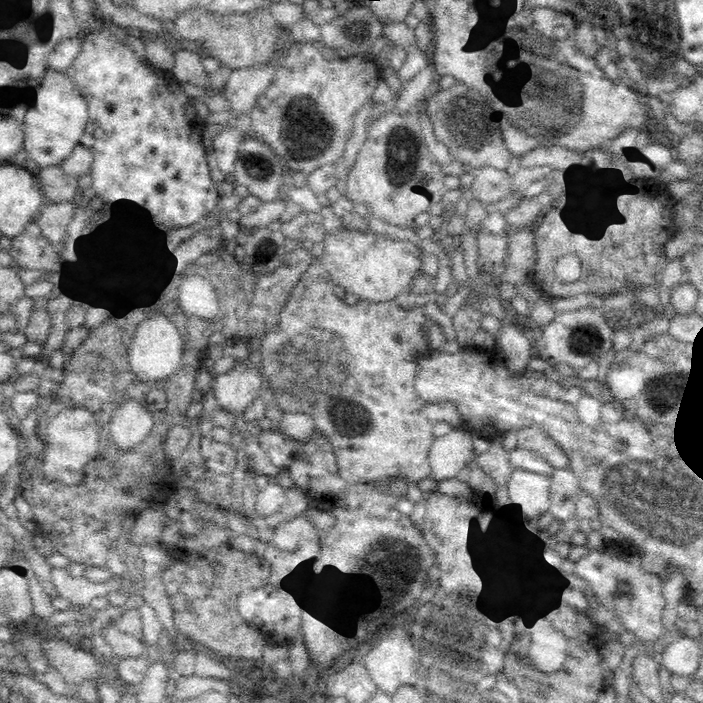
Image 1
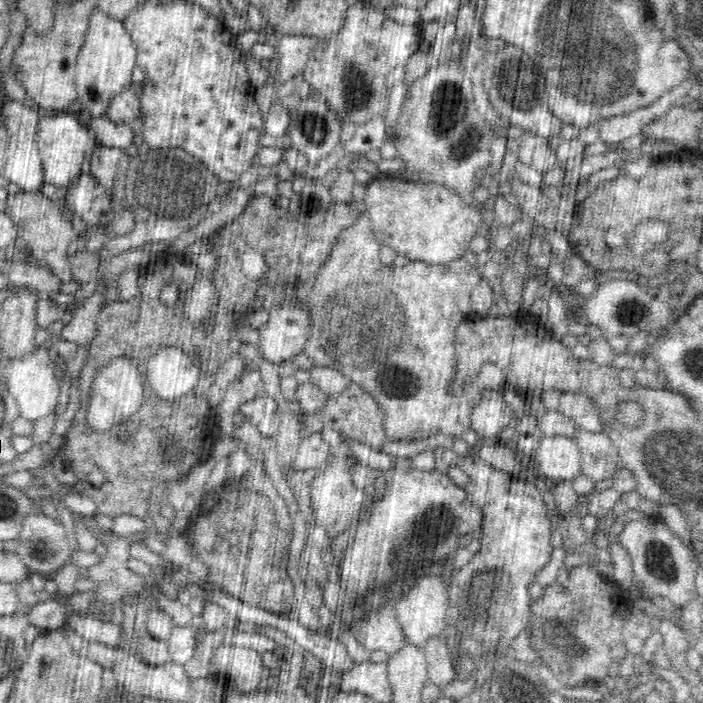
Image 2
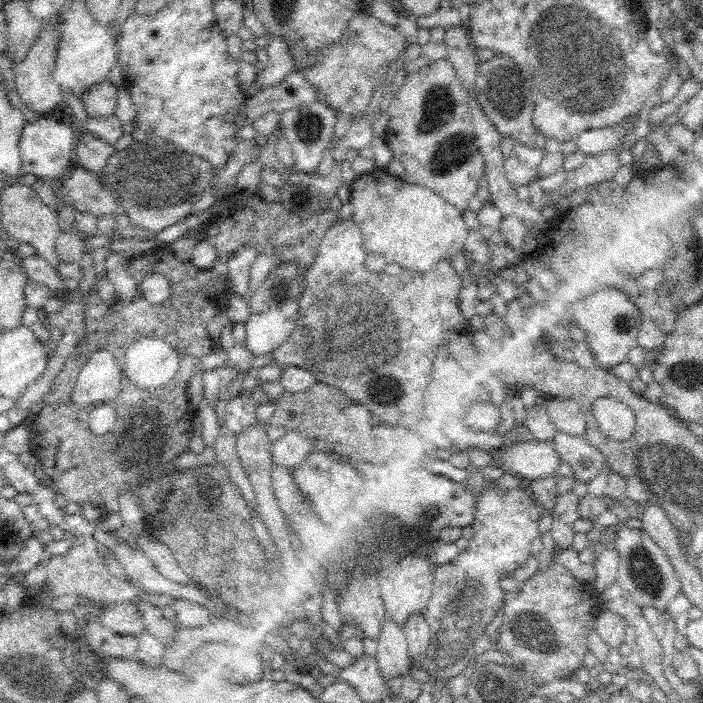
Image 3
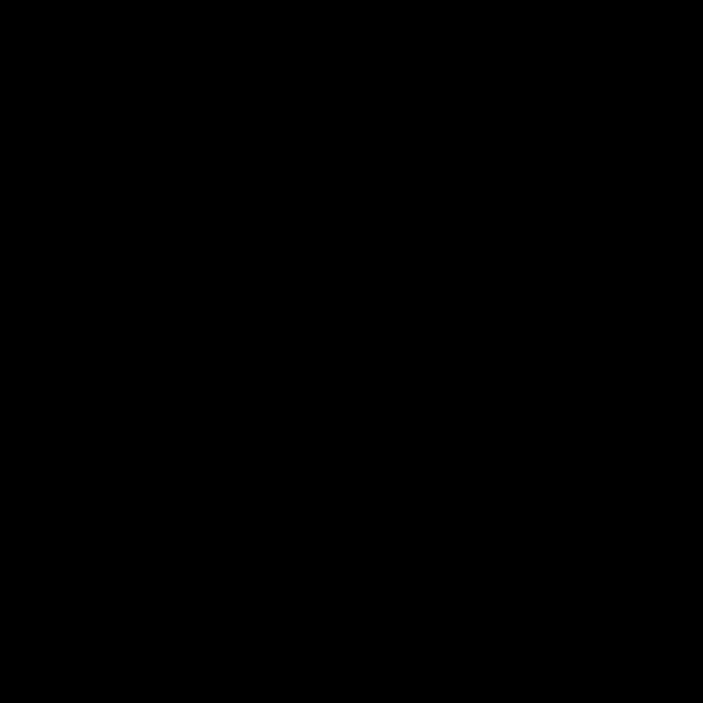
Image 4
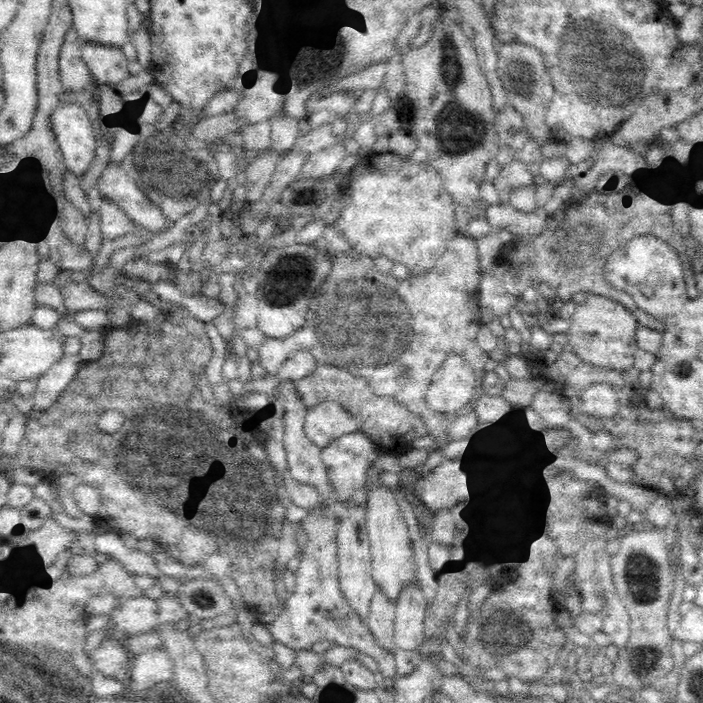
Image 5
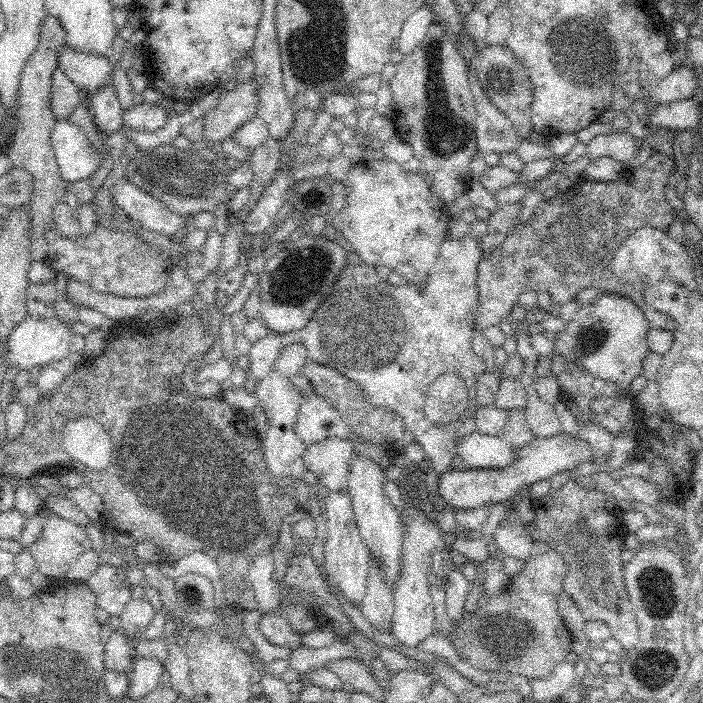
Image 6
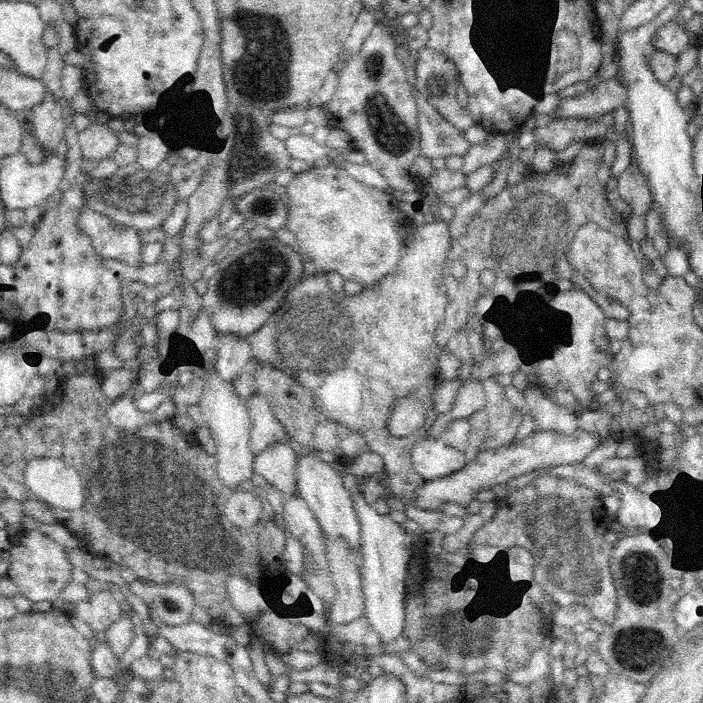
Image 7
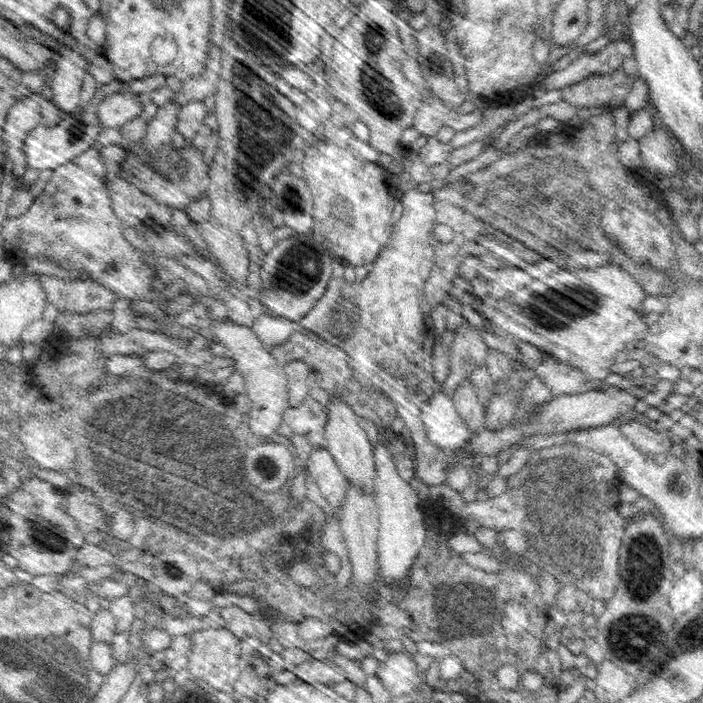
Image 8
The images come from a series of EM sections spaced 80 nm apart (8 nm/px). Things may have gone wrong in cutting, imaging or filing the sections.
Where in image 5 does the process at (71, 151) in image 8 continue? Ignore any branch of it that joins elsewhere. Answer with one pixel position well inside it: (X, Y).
(71, 127)

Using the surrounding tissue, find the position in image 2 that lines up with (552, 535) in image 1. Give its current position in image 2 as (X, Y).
(588, 501)

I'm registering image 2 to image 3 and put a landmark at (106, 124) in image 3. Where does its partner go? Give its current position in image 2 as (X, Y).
(123, 127)

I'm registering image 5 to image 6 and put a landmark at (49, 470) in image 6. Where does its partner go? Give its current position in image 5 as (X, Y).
(43, 469)

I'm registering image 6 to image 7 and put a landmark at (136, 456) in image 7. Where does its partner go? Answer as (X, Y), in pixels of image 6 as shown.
(178, 425)

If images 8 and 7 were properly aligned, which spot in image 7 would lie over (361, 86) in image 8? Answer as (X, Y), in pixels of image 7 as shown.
(363, 115)

